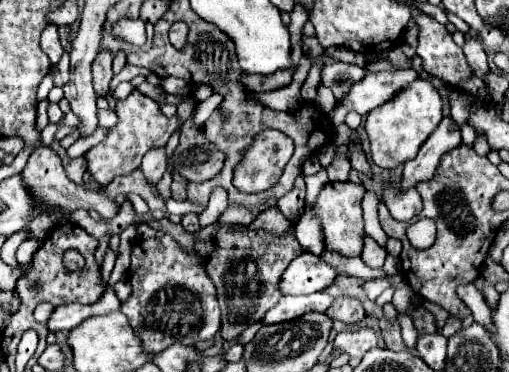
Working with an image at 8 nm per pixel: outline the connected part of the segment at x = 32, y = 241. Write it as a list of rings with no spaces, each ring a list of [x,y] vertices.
[[[28,238],[28,240],[24,240],[24,242],[20,244],[18,252],[16,252],[16,258],[18,258],[18,262],[20,262],[20,264],[28,262],[28,260],[32,258],[34,250],[36,250],[40,244],[42,244],[42,238]]]

